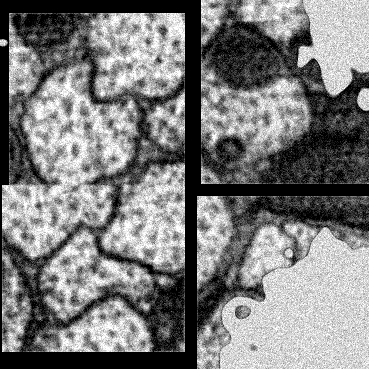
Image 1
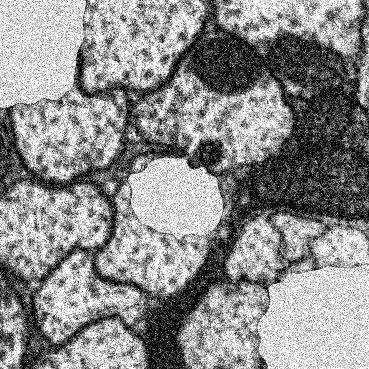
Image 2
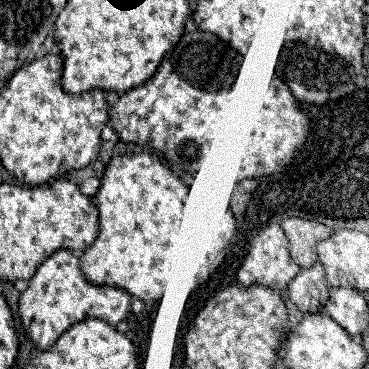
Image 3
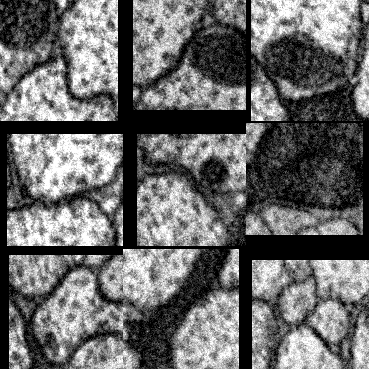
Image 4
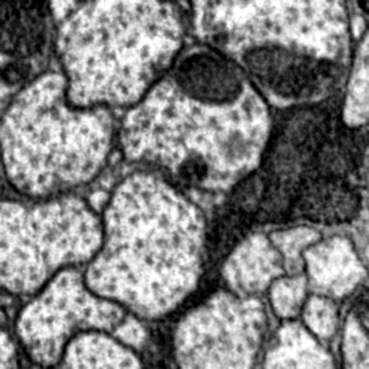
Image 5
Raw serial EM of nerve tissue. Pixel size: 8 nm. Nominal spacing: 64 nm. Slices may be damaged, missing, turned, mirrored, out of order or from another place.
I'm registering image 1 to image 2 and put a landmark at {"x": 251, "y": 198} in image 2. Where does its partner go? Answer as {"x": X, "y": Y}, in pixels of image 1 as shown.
{"x": 263, "y": 209}

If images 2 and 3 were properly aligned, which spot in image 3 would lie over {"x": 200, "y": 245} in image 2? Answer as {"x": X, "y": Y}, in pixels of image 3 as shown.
{"x": 216, "y": 249}

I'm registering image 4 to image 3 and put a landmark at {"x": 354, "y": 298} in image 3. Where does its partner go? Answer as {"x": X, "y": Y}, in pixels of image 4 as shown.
{"x": 341, "y": 306}

